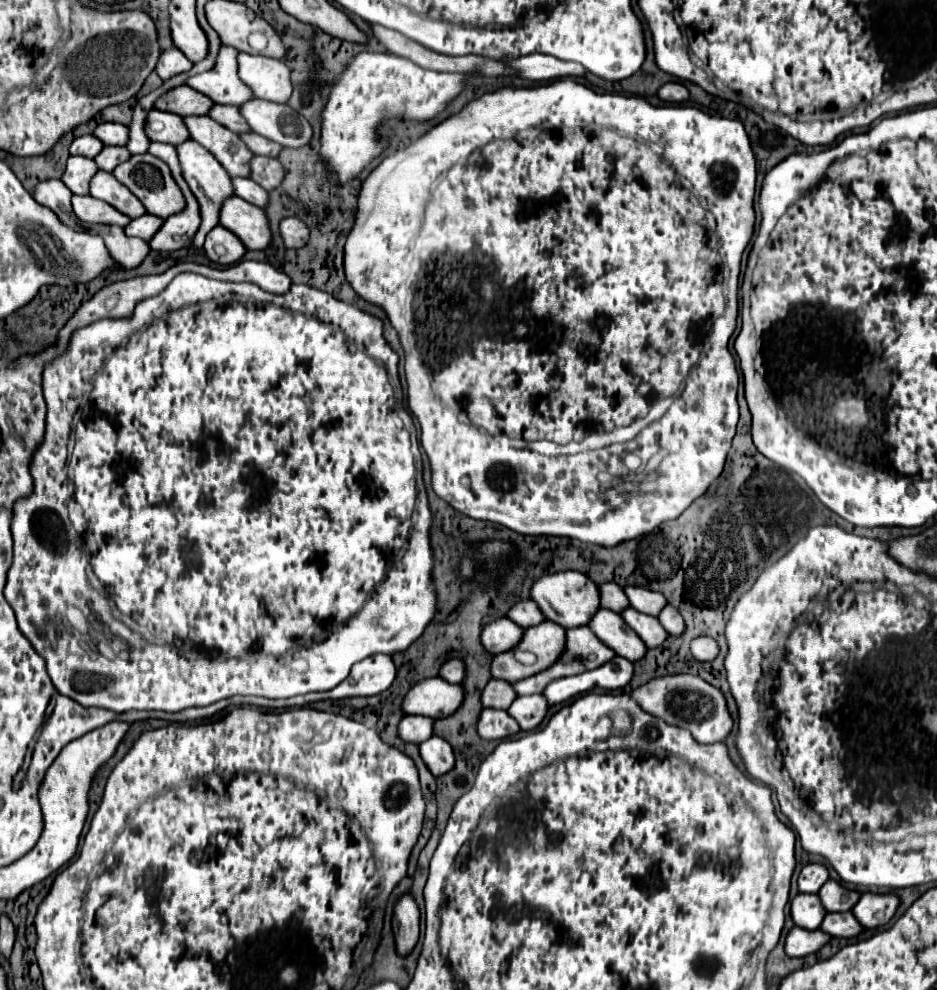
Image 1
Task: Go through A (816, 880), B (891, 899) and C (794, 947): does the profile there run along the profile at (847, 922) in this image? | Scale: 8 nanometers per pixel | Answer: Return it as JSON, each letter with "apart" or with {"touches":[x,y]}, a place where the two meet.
{"A":"apart","B":{"touches":[857,919]},"C":{"touches":[826,932]}}

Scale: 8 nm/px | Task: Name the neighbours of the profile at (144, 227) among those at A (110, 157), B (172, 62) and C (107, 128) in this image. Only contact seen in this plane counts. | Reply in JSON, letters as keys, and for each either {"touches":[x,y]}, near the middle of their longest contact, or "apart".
{"A":"apart","B":"apart","C":"apart"}

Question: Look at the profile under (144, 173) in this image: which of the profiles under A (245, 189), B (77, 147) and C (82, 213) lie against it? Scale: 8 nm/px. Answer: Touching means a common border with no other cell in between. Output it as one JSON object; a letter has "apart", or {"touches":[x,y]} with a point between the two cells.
{"A":"apart","B":"apart","C":"apart"}

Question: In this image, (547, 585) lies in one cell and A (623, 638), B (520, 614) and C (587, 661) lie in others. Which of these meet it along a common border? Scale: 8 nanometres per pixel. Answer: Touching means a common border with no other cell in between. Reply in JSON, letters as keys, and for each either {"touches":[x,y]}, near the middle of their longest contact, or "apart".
{"A":{"touches":[592,616]},"B":{"touches":[538,607]},"C":{"touches":[576,626]}}

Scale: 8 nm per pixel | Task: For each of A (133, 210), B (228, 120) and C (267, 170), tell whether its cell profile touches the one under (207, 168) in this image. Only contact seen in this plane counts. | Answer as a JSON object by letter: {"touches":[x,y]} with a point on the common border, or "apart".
{"A":"apart","B":"apart","C":"apart"}

